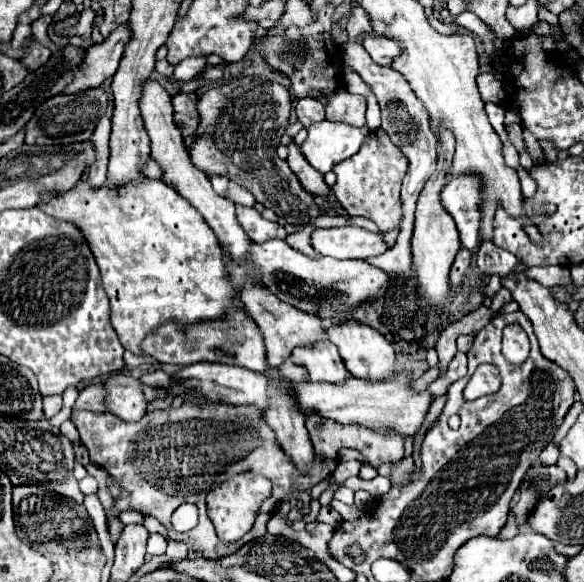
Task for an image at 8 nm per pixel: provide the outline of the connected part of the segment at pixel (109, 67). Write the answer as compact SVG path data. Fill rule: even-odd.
M124 22L104 42L88 48L86 70L82 70L82 74L78 74L78 78L72 84L68 84L64 92L100 86L108 76L116 72L128 42L130 42L130 28L128 28L128 22Z

